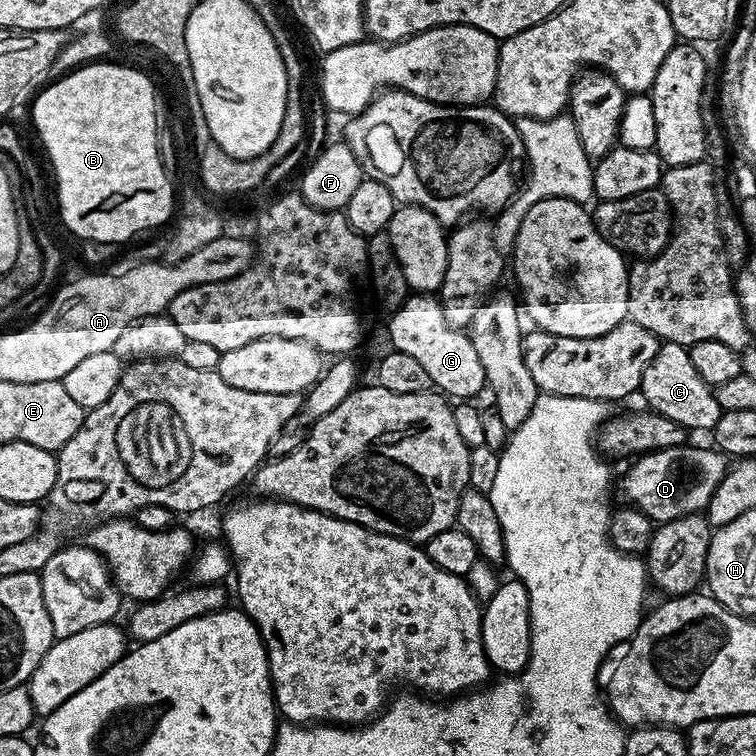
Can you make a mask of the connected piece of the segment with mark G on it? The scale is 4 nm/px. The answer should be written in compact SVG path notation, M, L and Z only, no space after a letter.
M412 294L409 295L408 300L403 304L399 311L391 315L392 320L388 324L388 336L392 339L391 347L393 349L410 354L416 359L426 371L430 374L433 385L445 397L453 398L460 402L468 402L481 391L486 388L486 381L484 379L484 367L482 366L482 358L478 358L478 350L474 350L472 345L471 335L467 331L452 328L446 322L446 316L443 313L443 307L440 305L439 299L432 294Z

